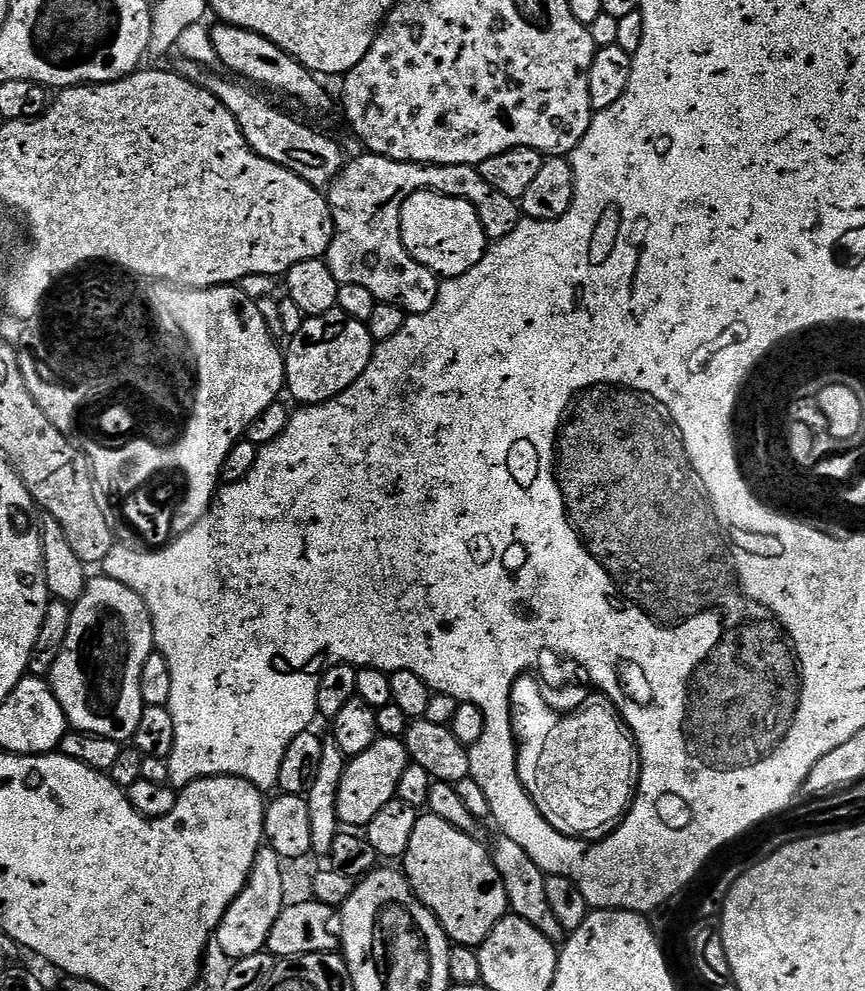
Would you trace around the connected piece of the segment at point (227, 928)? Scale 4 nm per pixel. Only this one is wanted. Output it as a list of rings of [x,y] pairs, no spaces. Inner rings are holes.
[[[267,846],[261,847],[260,853],[248,876],[248,884],[234,898],[234,902],[226,910],[222,922],[216,927],[214,944],[220,947],[224,956],[229,956],[229,961],[235,962],[246,958],[250,954],[265,951],[270,930],[274,922],[278,922],[278,914],[284,909],[284,876],[280,873],[282,861],[274,849]]]

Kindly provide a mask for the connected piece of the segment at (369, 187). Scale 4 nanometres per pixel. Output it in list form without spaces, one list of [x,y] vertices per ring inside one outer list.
[[[361,154],[345,163],[340,177],[326,192],[328,208],[336,227],[326,253],[326,263],[339,284],[363,286],[365,290],[370,290],[370,294],[374,294],[377,302],[398,306],[408,316],[426,314],[430,306],[434,306],[438,277],[429,268],[409,257],[400,237],[400,211],[406,198],[410,198],[410,194],[415,192],[426,191],[442,192],[446,196],[462,198],[474,205],[489,241],[506,238],[506,234],[510,234],[510,230],[514,230],[514,226],[518,226],[522,219],[519,203],[506,198],[506,194],[498,194],[498,190],[494,190],[490,182],[482,178],[479,167],[471,164],[407,164],[385,156]]]

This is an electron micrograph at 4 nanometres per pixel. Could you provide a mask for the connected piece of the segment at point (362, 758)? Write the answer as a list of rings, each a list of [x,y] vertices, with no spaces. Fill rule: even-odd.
[[[377,738],[362,754],[351,757],[345,763],[342,782],[338,786],[338,818],[341,825],[366,826],[386,802],[390,802],[396,795],[398,780],[408,769],[410,757],[403,739]]]

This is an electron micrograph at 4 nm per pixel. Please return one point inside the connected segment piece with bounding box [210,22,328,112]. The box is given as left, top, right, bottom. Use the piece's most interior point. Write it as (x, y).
(246, 54)

